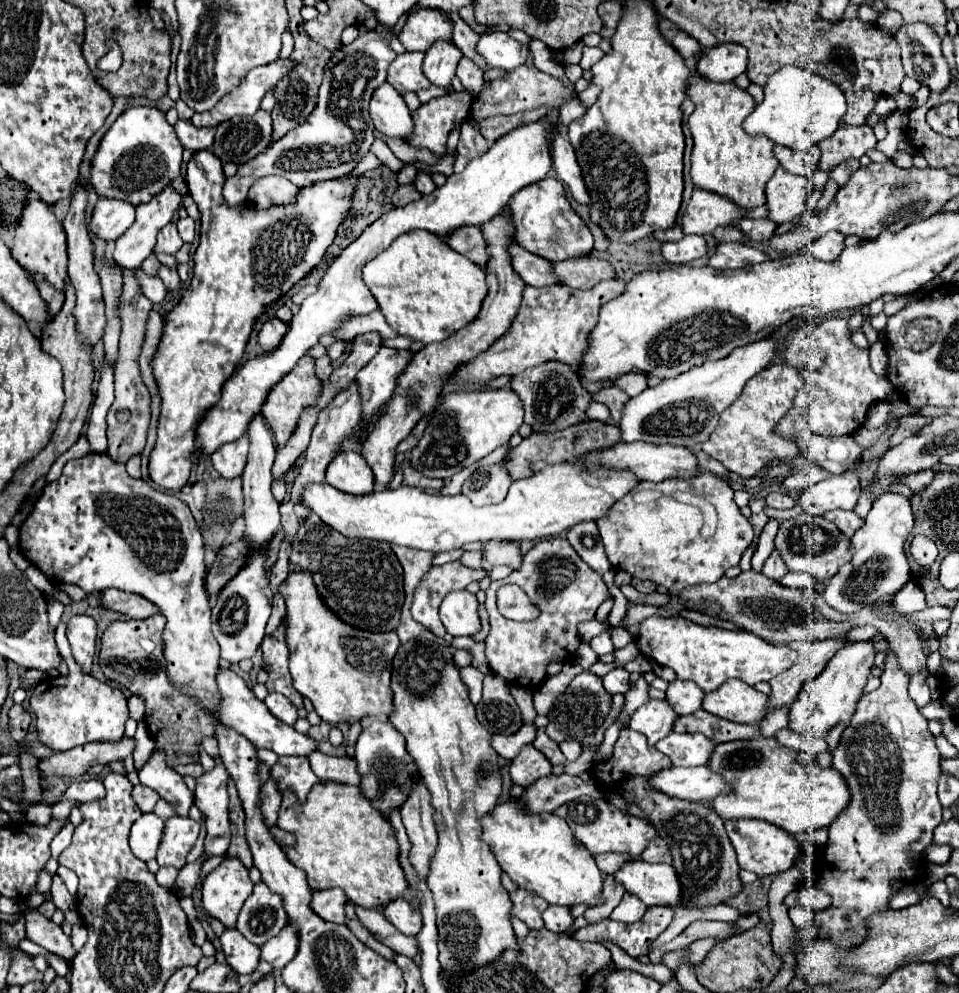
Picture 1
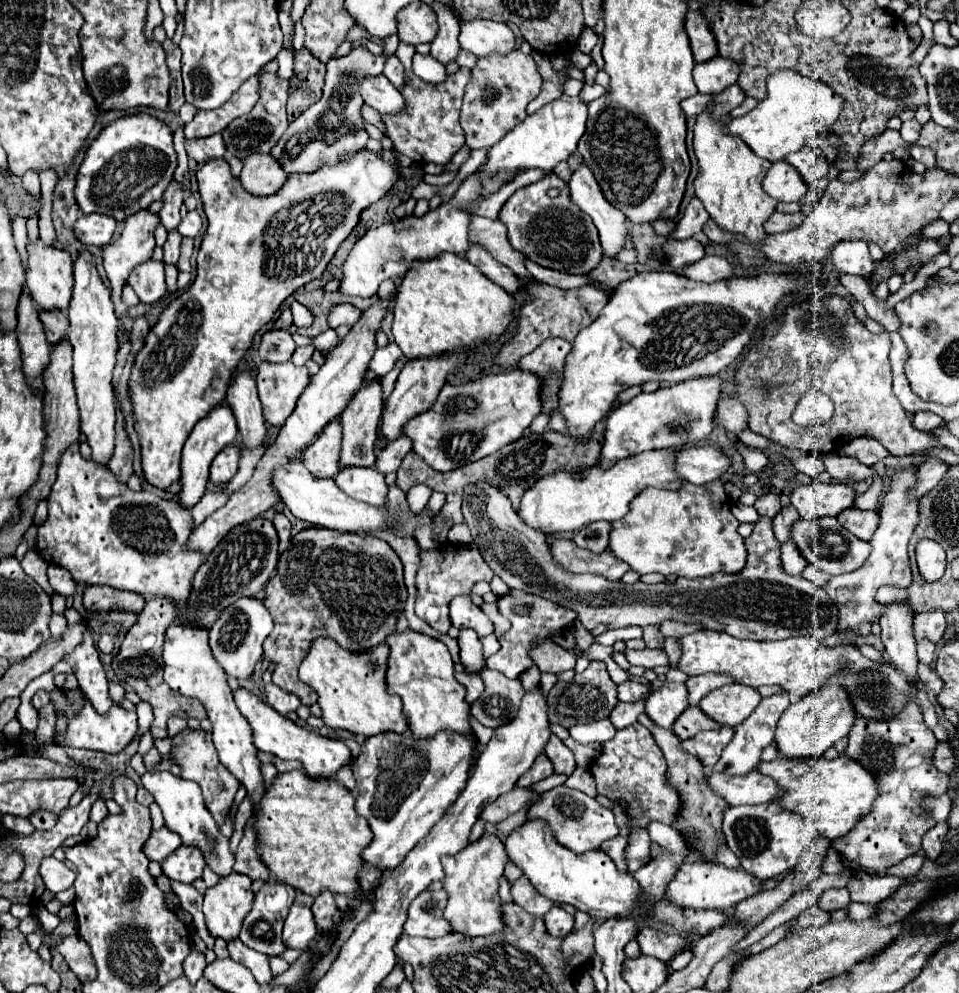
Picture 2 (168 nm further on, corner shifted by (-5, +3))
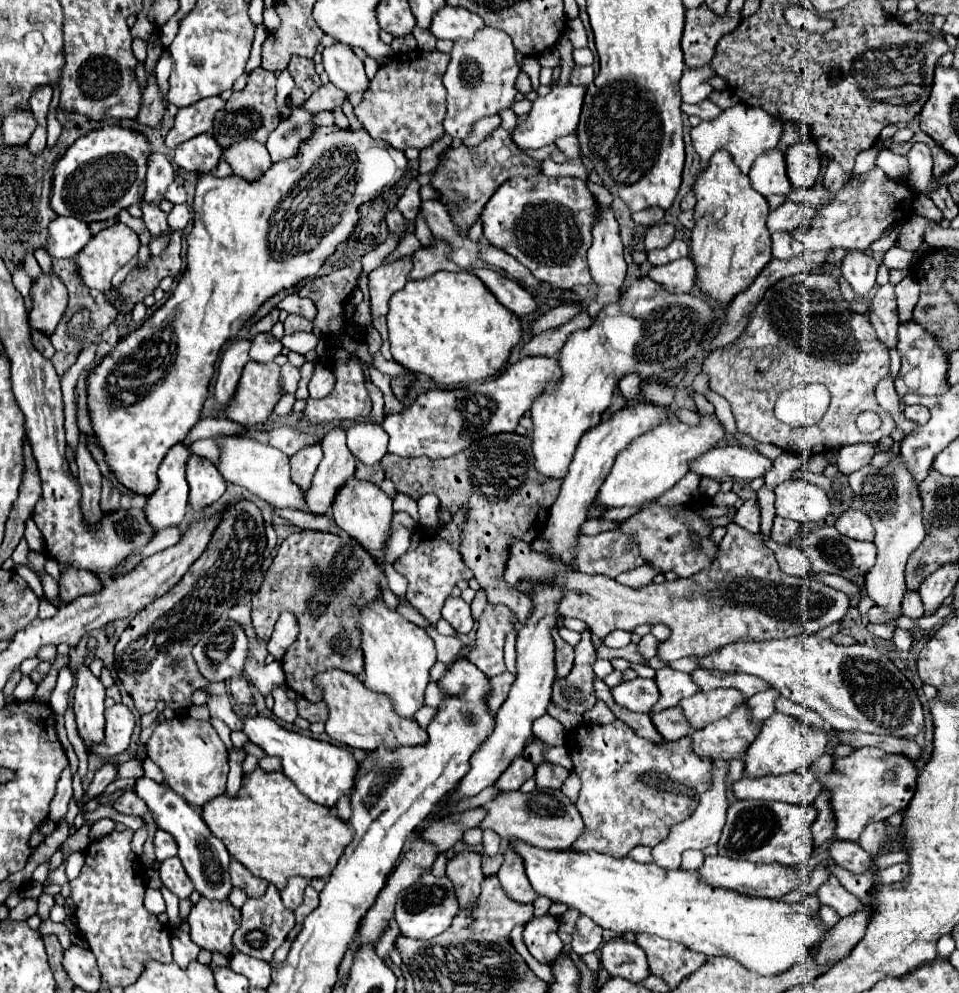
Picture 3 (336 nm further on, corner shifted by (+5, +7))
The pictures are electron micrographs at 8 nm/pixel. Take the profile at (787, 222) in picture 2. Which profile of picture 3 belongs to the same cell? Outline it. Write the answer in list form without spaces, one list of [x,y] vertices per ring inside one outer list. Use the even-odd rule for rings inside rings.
[[[785,201],[781,207],[777,207],[773,213],[769,213],[767,227],[771,233],[775,231],[795,231],[801,221],[805,219],[807,207],[803,203],[795,201]]]

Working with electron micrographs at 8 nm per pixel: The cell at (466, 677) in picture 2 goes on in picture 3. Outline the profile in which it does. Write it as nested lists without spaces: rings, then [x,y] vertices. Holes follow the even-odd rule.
[[[429,683],[427,689],[425,689],[425,701],[423,701],[423,705],[439,707],[443,701],[445,701],[445,693],[441,693],[441,689],[437,687],[437,683]]]

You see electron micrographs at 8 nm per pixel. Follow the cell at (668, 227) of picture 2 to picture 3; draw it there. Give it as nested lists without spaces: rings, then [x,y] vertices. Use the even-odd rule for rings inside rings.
[[[643,209],[643,211],[637,211],[631,215],[631,219],[639,225],[655,225],[663,219],[663,209]]]

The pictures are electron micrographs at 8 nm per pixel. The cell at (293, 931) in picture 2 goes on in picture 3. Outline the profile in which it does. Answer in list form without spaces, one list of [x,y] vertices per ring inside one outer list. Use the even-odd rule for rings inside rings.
[[[289,877],[287,887],[281,891],[281,899],[285,903],[287,909],[297,909],[303,901],[303,889],[309,885],[309,881],[305,877]]]

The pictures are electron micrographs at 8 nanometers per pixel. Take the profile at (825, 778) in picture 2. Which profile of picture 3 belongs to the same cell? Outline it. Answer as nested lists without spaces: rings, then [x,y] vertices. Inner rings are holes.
[[[863,747],[849,757],[837,757],[831,773],[823,775],[821,783],[831,791],[831,805],[837,817],[835,837],[857,841],[871,821],[885,821],[893,813],[907,809],[915,795],[917,767],[915,761],[907,761],[907,757],[889,755],[877,747]],[[887,773],[891,773],[891,777],[887,777]]]

